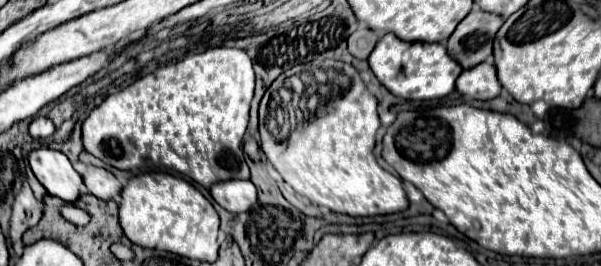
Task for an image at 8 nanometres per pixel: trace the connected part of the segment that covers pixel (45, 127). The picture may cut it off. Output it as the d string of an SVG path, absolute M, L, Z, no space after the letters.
M34 117L34 121L30 123L30 135L34 139L46 139L56 131L56 125L50 117Z

